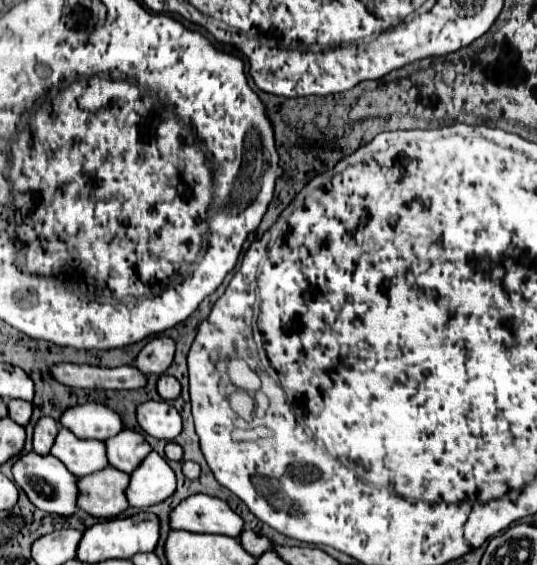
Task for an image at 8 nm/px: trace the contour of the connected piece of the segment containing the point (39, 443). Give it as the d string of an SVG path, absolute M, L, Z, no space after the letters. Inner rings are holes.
M39 419L39 423L35 425L35 433L33 433L33 449L39 455L49 455L55 437L57 437L57 423L53 419Z

